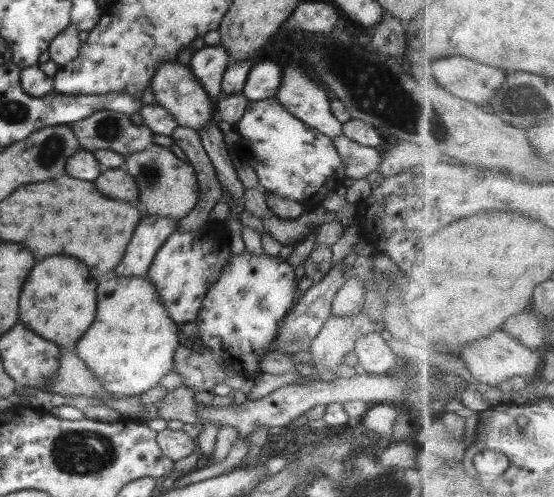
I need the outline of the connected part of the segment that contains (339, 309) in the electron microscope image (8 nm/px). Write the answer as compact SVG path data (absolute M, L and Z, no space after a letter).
M348 278L348 281L336 290L331 315L348 317L358 314L363 309L365 290L364 282L360 278Z

